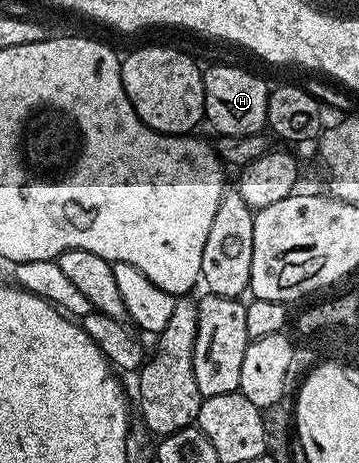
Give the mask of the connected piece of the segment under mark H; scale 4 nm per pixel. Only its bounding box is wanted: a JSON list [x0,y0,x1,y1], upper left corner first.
[203,63,270,135]

